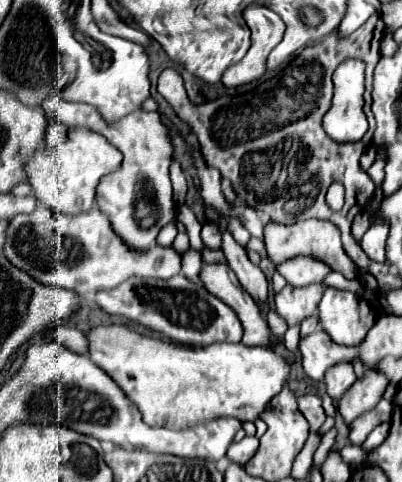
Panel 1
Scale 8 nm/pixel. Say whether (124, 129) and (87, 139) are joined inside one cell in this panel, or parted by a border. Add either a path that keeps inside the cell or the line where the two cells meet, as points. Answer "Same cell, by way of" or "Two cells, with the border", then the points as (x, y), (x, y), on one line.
Two cells, with the border (67, 130), (77, 126), (93, 129), (96, 133), (104, 136), (108, 143), (111, 143), (122, 153), (123, 159), (120, 167), (113, 173), (103, 176)

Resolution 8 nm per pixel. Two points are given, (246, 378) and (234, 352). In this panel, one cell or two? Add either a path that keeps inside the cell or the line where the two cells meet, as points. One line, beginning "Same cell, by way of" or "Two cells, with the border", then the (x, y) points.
Same cell, by way of (236, 367)

